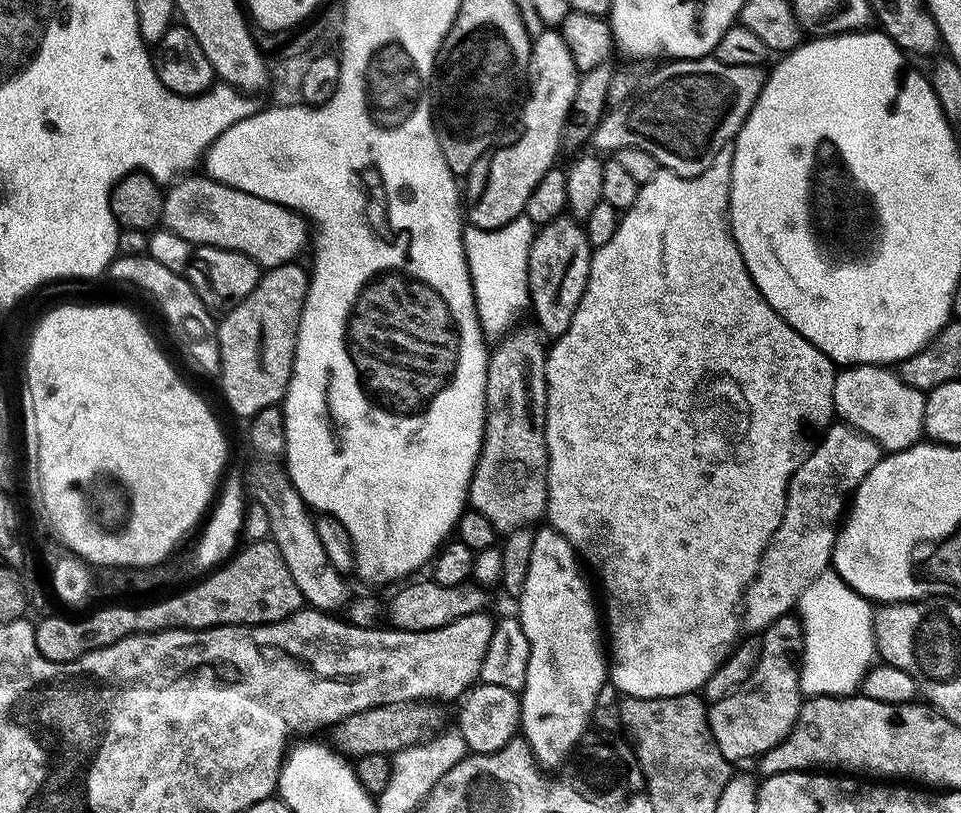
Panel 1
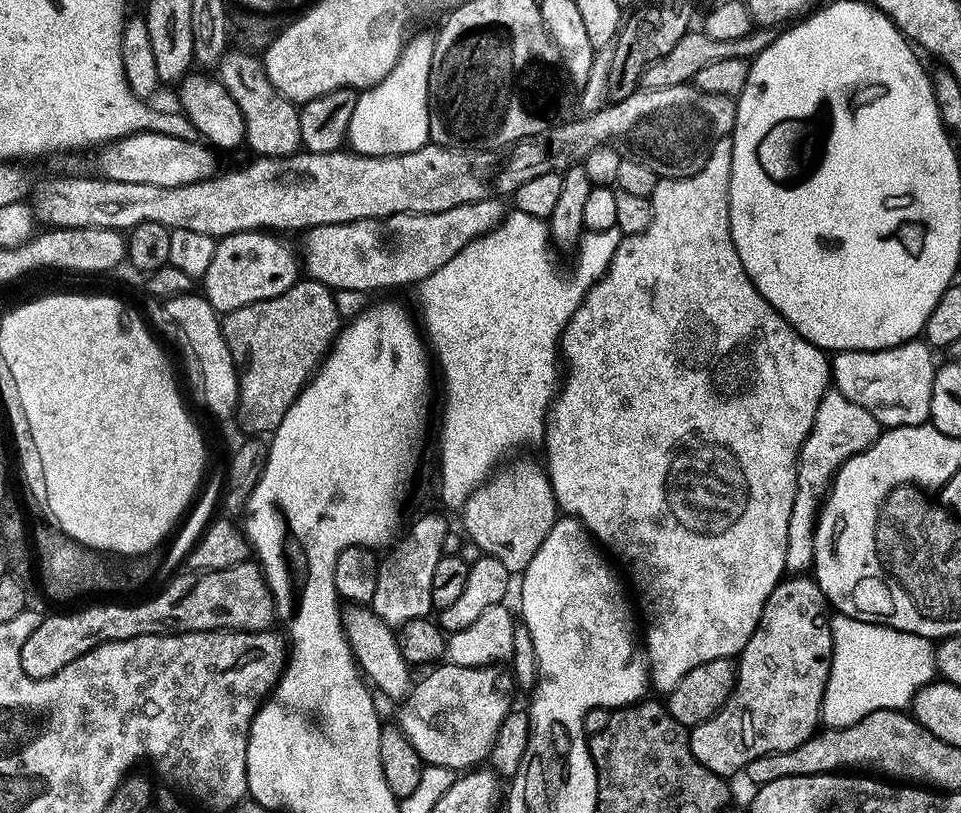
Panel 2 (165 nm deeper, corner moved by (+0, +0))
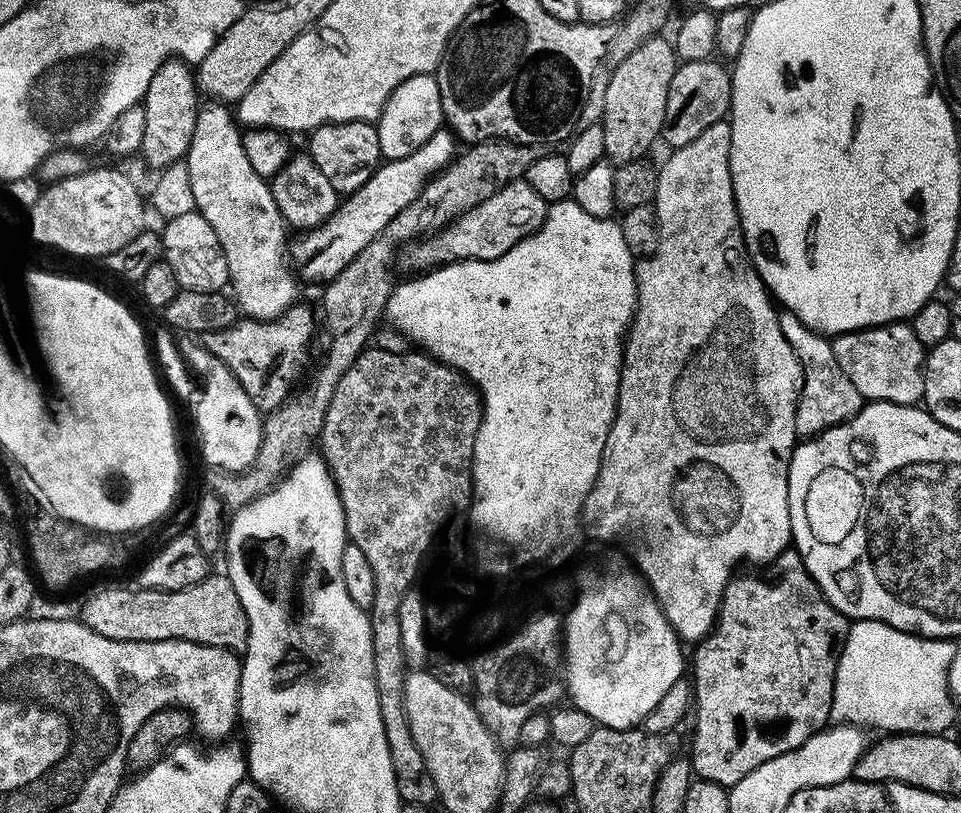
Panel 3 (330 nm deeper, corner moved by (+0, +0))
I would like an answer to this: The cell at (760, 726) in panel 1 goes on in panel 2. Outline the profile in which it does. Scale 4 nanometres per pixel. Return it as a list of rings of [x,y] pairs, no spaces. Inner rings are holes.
[[[788,574],[774,586],[760,615],[758,626],[738,657],[736,684],[728,701],[706,722],[691,729],[688,741],[694,758],[714,774],[725,778],[743,773],[745,766],[766,754],[794,750],[817,731],[820,707],[832,665],[832,616],[828,599],[808,574]]]

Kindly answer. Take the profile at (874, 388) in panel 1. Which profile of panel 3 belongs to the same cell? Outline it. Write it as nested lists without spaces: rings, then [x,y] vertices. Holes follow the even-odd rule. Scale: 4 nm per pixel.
[[[897,322],[895,324],[879,324],[876,328],[863,328],[861,332],[843,332],[841,336],[831,337],[832,349],[834,350],[834,358],[838,358],[838,366],[842,366],[842,371],[846,373],[846,378],[850,378],[850,382],[854,382],[858,394],[862,394],[865,401],[868,402],[890,402],[891,404],[911,404],[919,405],[924,399],[924,361],[926,359],[926,349],[922,342],[918,342],[918,338],[914,334],[911,323]]]

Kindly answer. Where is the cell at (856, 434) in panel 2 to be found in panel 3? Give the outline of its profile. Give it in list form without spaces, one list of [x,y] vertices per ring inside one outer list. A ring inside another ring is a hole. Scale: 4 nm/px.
[[[790,311],[779,313],[782,334],[786,334],[786,342],[798,354],[800,365],[804,371],[804,386],[796,407],[794,426],[797,437],[807,438],[816,436],[828,428],[845,424],[850,418],[859,414],[866,401],[862,394],[854,387],[854,382],[846,378],[842,366],[838,366],[838,358],[834,358],[834,350],[829,337],[808,328]]]

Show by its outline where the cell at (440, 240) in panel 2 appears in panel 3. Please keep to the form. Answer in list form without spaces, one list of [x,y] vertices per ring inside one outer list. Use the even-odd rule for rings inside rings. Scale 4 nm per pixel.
[[[521,178],[496,189],[495,194],[480,205],[466,210],[444,228],[413,239],[404,249],[404,264],[413,268],[413,273],[423,274],[442,264],[454,264],[458,260],[493,260],[518,242],[522,242],[542,226],[546,218],[549,201],[535,193],[527,180]]]

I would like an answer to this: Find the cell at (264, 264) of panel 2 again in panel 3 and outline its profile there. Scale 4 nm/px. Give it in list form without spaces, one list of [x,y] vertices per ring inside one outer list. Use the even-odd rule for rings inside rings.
[[[441,130],[409,156],[397,156],[381,163],[365,179],[361,188],[347,193],[346,198],[339,201],[336,212],[326,223],[301,231],[297,235],[300,237],[291,241],[290,260],[299,279],[319,286],[335,279],[367,244],[373,243],[386,230],[386,226],[400,211],[414,202],[431,177],[452,163],[458,152],[456,147],[458,141],[455,135],[451,131]]]

